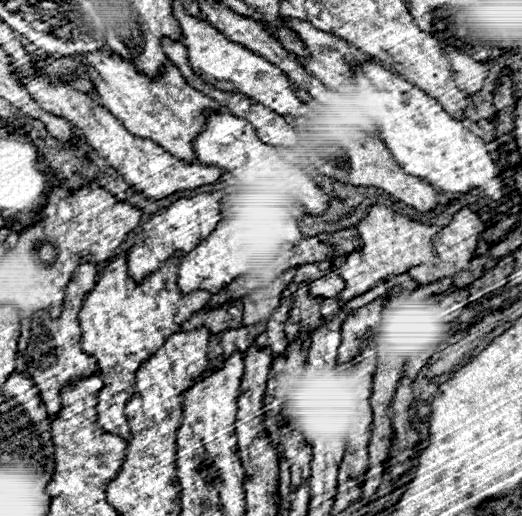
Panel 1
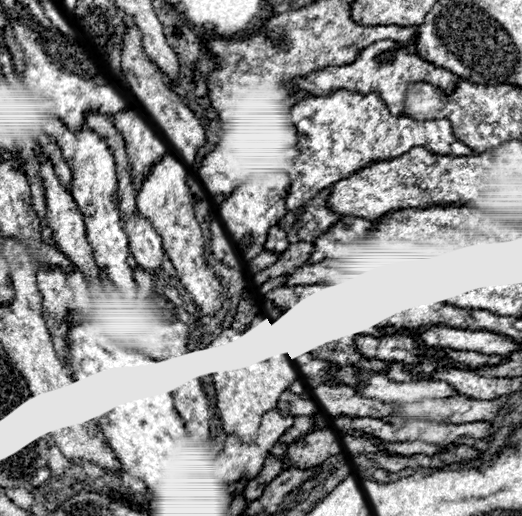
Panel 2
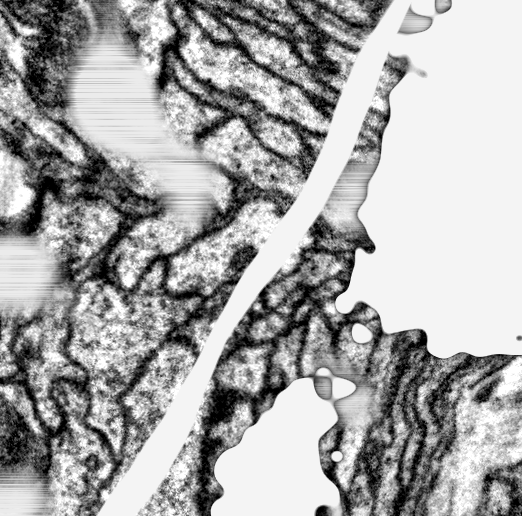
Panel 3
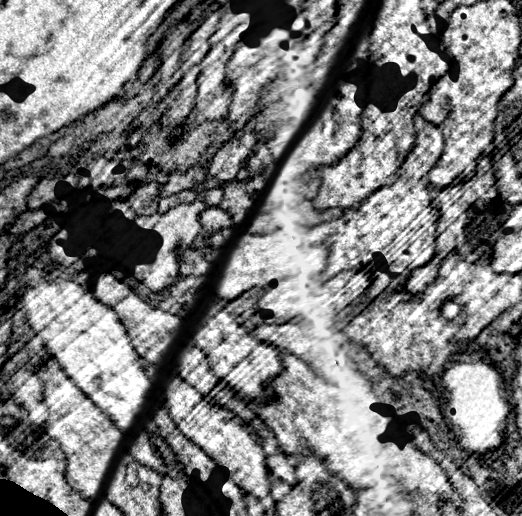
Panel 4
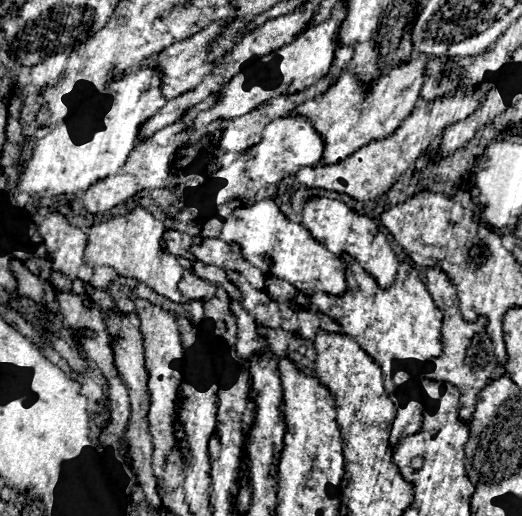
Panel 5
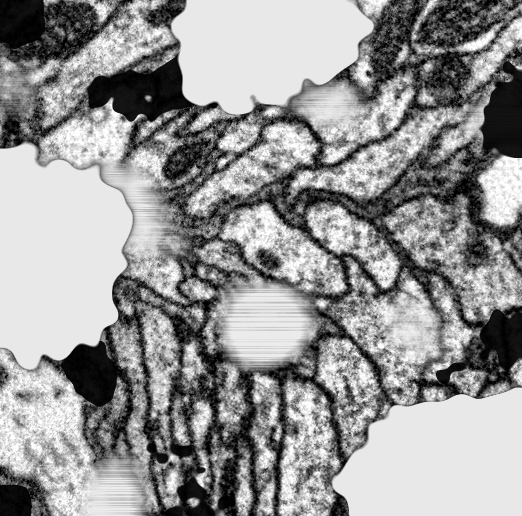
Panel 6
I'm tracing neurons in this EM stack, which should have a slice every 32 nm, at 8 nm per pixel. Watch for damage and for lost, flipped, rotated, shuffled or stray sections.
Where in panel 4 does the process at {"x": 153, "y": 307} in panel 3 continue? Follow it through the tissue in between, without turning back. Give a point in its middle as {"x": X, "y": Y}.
{"x": 392, "y": 231}

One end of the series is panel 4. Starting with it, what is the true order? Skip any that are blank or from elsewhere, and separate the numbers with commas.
4, 1, 5, 6, 2, 3

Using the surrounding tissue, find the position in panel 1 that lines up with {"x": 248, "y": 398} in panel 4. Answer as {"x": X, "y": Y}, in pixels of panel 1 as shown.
{"x": 211, "y": 106}

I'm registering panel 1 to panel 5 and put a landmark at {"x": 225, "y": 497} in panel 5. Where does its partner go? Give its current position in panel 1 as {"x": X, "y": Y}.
{"x": 296, "y": 497}

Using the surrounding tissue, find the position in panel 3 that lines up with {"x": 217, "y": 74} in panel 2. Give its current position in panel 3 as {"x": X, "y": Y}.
{"x": 75, "y": 198}

